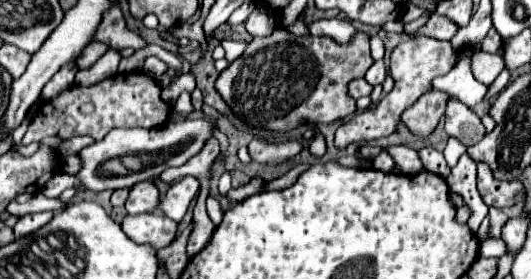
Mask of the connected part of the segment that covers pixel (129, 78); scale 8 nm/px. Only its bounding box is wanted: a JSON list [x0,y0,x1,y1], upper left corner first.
[22,73,170,145]

